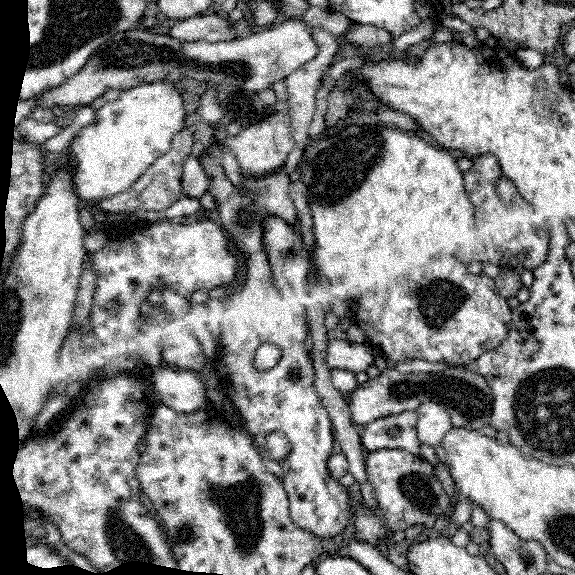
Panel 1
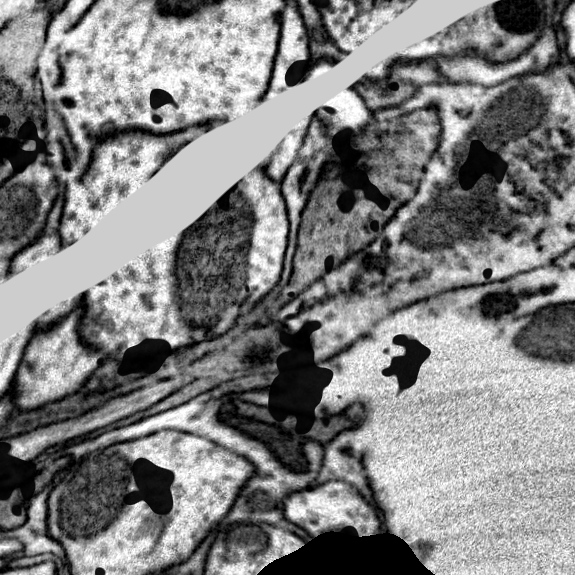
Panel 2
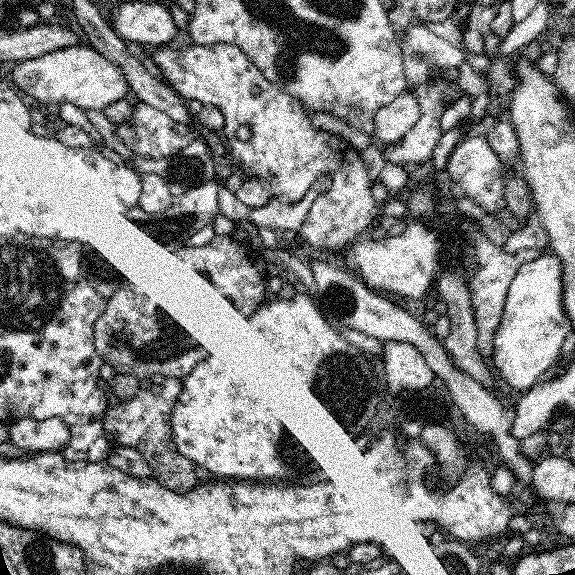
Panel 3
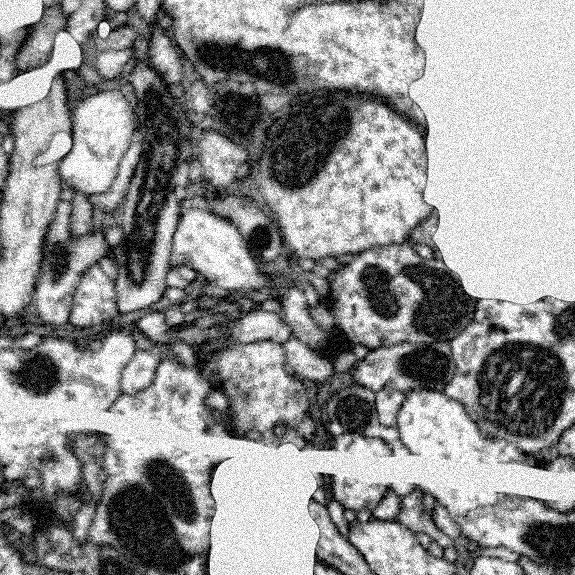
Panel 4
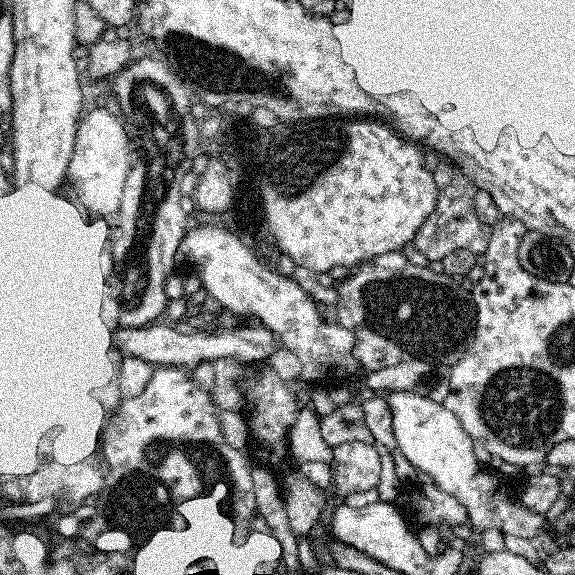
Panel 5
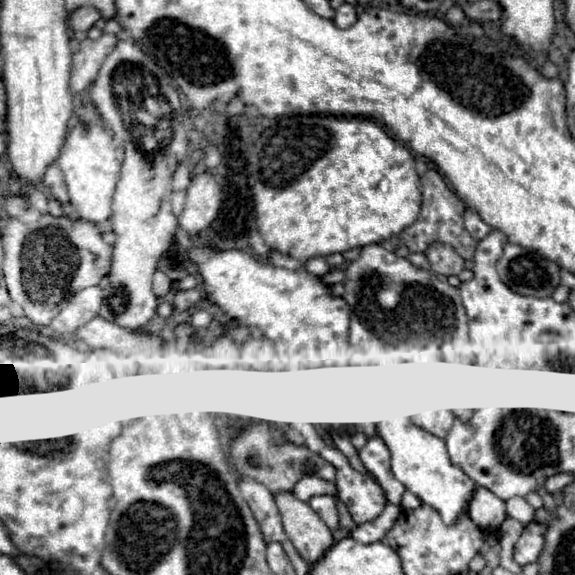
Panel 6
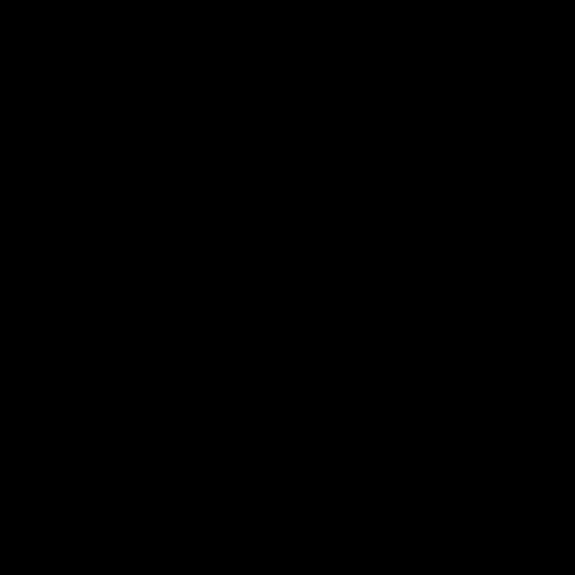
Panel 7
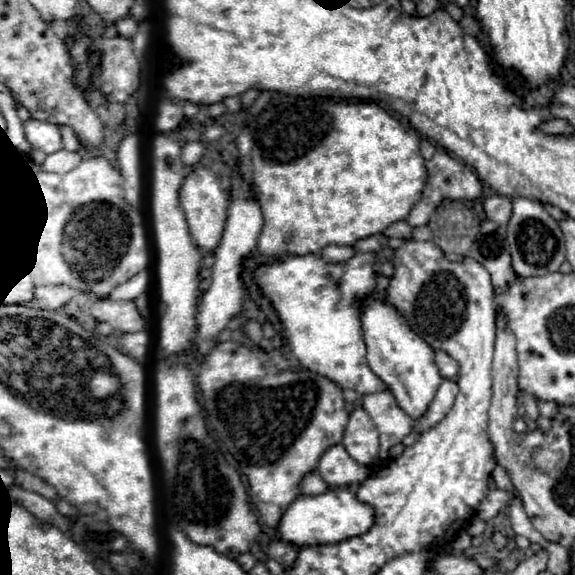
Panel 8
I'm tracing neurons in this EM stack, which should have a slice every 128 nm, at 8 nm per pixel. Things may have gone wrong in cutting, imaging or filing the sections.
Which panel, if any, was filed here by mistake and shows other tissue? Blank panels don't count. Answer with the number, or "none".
2

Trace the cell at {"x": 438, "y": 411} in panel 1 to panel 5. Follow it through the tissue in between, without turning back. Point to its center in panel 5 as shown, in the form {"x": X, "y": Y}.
{"x": 379, "y": 416}

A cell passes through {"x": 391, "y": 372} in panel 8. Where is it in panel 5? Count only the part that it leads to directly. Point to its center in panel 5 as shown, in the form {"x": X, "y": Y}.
{"x": 433, "y": 439}

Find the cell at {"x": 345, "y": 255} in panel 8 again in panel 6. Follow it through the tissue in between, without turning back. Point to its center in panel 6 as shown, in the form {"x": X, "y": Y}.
{"x": 317, "y": 266}

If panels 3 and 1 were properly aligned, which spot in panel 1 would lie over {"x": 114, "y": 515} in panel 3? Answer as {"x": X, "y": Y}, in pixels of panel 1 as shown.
{"x": 555, "y": 171}

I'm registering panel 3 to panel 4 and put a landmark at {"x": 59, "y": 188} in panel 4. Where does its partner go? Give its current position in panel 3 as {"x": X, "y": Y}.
{"x": 549, "y": 255}

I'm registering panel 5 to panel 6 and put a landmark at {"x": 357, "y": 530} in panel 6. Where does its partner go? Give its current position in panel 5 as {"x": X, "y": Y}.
{"x": 354, "y": 493}

